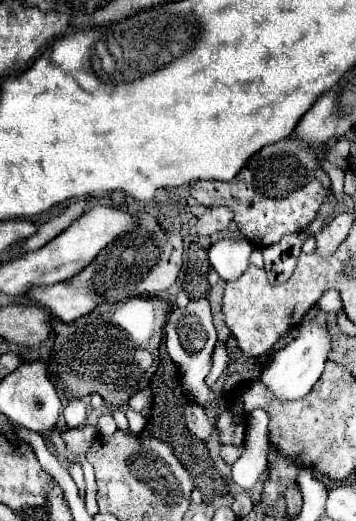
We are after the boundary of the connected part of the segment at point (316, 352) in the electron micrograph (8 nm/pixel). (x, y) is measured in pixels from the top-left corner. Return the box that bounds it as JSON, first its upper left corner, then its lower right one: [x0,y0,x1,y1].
[262,317,332,401]

